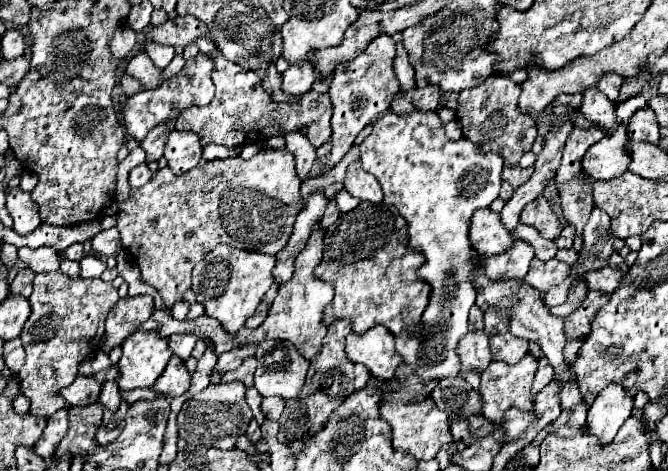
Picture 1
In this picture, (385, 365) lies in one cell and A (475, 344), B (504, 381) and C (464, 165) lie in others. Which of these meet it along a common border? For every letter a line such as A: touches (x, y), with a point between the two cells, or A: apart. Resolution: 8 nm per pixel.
A: apart
B: apart
C: touches (397, 350)

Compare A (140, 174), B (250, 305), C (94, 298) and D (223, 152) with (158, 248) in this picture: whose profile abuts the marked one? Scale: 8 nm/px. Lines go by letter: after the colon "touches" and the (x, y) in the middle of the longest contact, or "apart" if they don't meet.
A: touches (143, 184)
B: touches (231, 247)
C: apart
D: touches (220, 159)

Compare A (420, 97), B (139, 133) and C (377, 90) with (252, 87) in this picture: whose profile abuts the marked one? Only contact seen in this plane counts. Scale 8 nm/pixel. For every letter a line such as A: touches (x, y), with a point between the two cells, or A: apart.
A: apart
B: touches (212, 86)
C: touches (331, 115)

